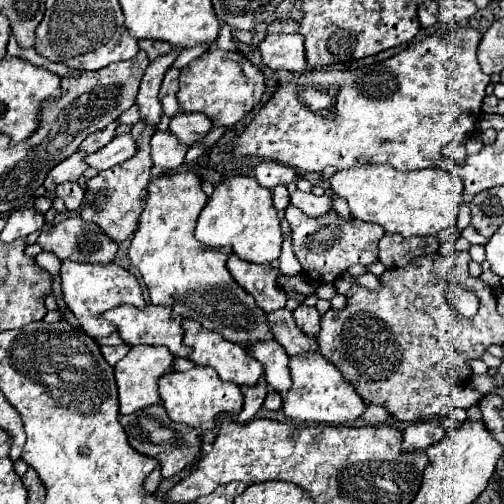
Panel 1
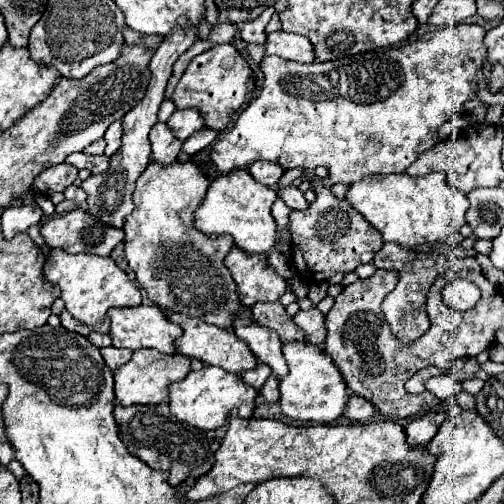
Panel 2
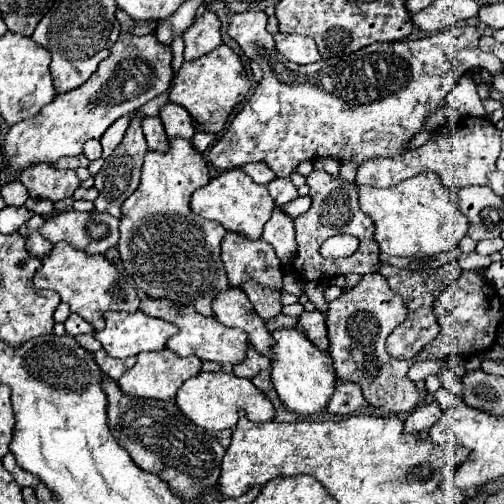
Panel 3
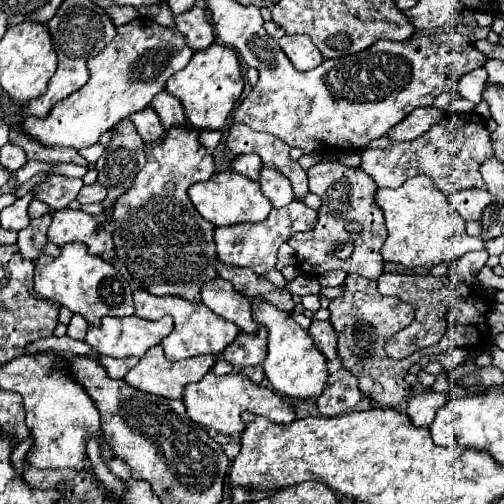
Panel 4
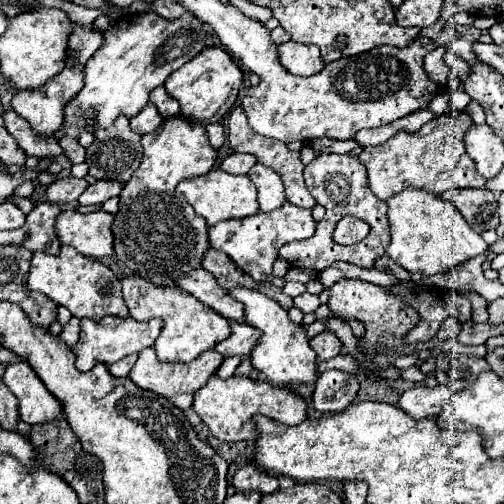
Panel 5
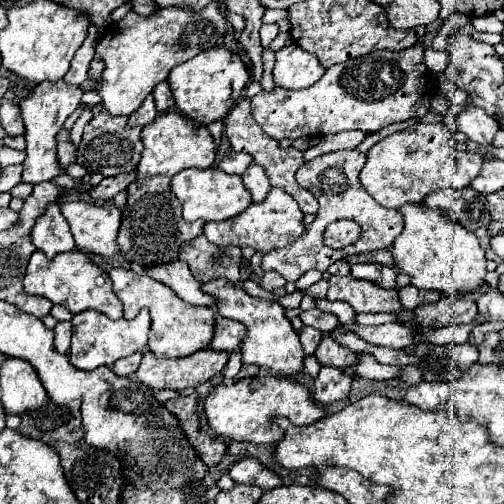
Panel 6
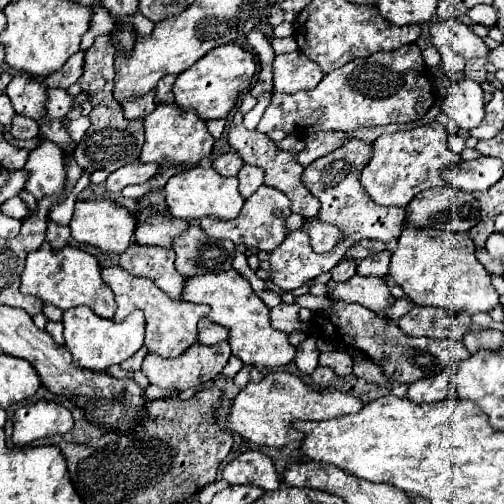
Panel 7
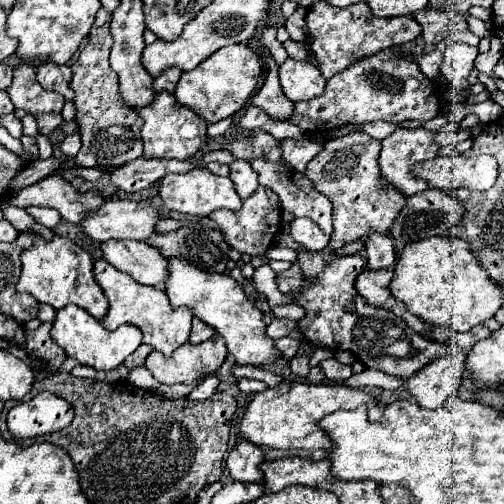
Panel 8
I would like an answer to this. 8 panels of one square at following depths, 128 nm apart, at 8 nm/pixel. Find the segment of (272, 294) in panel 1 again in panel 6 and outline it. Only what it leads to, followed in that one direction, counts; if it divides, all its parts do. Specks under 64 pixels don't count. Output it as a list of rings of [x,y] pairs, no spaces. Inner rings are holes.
[[[270,188],[268,196],[264,202],[252,202],[244,214],[232,218],[232,220],[224,220],[224,222],[206,222],[204,224],[204,236],[208,240],[212,240],[212,244],[218,246],[250,246],[252,250],[258,250],[262,254],[274,250],[274,248],[282,248],[292,244],[294,240],[298,240],[298,236],[304,232],[304,224],[302,224],[302,212],[296,204],[296,200],[286,194],[280,188]],[[264,272],[260,286],[266,288],[266,290],[274,290],[274,288],[284,288],[284,284],[286,284],[286,280],[280,274],[276,274],[276,272]]]

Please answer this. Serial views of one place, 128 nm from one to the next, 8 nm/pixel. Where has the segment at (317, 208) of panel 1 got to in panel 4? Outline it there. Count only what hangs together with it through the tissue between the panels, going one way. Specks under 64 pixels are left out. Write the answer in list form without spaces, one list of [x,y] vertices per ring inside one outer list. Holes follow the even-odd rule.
[[[262,166],[258,182],[260,182],[262,194],[270,200],[270,204],[274,208],[282,208],[282,206],[286,206],[286,204],[290,204],[294,200],[290,180],[284,174],[280,174],[276,168]]]

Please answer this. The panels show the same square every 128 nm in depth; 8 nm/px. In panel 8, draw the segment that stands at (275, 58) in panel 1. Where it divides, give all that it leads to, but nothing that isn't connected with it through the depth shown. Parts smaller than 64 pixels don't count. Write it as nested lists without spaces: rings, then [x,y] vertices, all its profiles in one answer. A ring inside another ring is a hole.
[[[288,58],[280,66],[280,84],[290,102],[302,102],[322,96],[326,80],[314,64]]]

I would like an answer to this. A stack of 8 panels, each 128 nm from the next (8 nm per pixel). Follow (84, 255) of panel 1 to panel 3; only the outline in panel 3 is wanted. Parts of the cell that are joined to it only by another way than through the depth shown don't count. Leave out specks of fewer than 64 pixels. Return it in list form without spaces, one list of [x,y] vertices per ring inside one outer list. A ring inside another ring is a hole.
[[[64,210],[46,218],[40,234],[52,244],[66,240],[86,254],[106,254],[106,250],[118,242],[118,218],[100,214],[96,210]]]

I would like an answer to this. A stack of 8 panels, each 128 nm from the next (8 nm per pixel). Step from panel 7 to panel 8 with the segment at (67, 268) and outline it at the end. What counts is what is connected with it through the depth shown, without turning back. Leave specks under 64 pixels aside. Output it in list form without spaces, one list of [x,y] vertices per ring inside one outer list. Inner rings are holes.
[[[36,236],[32,248],[20,254],[20,262],[22,272],[16,284],[18,292],[26,292],[38,302],[50,304],[56,310],[68,304],[76,304],[88,314],[92,314],[96,320],[100,320],[108,312],[108,300],[92,276],[92,256],[78,244],[74,244],[70,238],[54,236],[52,240],[44,240],[42,236]]]

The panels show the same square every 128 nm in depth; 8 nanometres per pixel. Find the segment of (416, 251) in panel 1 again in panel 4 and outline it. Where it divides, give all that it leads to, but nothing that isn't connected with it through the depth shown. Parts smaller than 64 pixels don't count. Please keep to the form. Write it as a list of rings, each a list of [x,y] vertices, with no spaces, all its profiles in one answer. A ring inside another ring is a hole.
[[[382,274],[378,278],[378,290],[384,296],[396,296],[404,302],[408,302],[414,310],[416,310],[416,318],[410,326],[402,328],[398,334],[394,334],[388,342],[386,342],[386,352],[390,358],[394,360],[402,360],[406,356],[410,356],[412,352],[432,346],[436,344],[446,330],[446,314],[452,302],[462,300],[468,296],[468,286],[466,284],[454,284],[448,276],[410,276],[410,274]]]

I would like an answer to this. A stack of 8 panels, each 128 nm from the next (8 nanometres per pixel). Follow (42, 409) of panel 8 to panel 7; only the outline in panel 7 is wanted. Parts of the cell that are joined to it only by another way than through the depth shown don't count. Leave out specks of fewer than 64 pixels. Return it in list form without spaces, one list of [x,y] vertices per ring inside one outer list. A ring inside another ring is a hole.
[[[53,401],[21,406],[12,416],[14,444],[30,444],[36,438],[49,438],[68,432],[74,425],[71,412]]]

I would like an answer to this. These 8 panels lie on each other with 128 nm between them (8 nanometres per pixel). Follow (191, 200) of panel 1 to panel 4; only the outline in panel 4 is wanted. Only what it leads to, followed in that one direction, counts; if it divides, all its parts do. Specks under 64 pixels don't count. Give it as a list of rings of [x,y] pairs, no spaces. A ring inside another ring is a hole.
[[[150,106],[132,114],[130,120],[136,126],[138,134],[142,136],[142,140],[148,142],[144,146],[146,166],[138,172],[138,176],[134,178],[134,184],[114,204],[112,240],[116,246],[116,256],[128,268],[134,282],[140,288],[146,288],[150,294],[156,294],[156,296],[168,296],[170,294],[170,296],[180,296],[184,300],[196,300],[200,296],[200,288],[208,280],[218,276],[216,266],[214,266],[216,264],[216,244],[212,240],[214,226],[208,224],[196,212],[186,190],[194,182],[204,182],[214,174],[212,154],[208,154],[206,148],[200,144],[200,140],[198,140],[200,130],[196,130],[192,126],[170,128],[170,130],[166,130],[166,136],[162,138],[164,128],[162,128],[154,108],[150,108]]]

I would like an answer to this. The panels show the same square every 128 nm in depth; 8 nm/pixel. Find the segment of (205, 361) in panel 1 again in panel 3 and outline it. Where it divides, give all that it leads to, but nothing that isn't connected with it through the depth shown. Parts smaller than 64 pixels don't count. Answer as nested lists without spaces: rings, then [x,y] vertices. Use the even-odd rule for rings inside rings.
[[[144,298],[140,302],[140,310],[152,318],[162,318],[162,320],[178,326],[178,332],[172,338],[168,338],[166,346],[180,358],[198,356],[200,360],[218,362],[226,370],[230,370],[234,364],[244,360],[246,346],[248,346],[246,332],[236,330],[236,328],[228,328],[228,326],[220,324],[214,316],[206,318],[206,316],[200,316],[194,308],[180,308],[178,304],[172,304],[172,300],[158,300],[158,298]]]

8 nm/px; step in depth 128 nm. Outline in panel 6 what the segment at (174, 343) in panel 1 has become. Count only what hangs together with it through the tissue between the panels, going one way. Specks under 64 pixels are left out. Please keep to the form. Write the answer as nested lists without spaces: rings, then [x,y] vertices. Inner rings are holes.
[[[86,310],[72,316],[72,344],[70,344],[70,362],[80,370],[94,370],[98,366],[112,366],[116,360],[126,358],[138,350],[144,350],[148,344],[150,332],[150,314],[148,310],[140,310],[134,320],[110,320],[104,314],[94,310]]]

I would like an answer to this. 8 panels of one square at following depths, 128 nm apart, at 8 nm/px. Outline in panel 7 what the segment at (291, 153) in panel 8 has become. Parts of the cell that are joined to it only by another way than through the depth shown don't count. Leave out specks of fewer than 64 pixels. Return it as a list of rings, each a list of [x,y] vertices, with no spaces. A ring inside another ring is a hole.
[[[314,132],[314,134],[308,136],[306,148],[296,154],[296,162],[300,166],[308,166],[316,158],[326,156],[328,152],[336,150],[338,146],[342,146],[344,142],[346,142],[344,132]]]

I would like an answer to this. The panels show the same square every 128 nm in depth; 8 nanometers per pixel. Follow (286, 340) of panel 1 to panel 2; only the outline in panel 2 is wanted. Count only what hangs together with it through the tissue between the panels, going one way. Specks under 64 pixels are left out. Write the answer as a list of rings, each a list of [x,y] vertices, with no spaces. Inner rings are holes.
[[[260,302],[260,304],[254,304],[250,310],[254,320],[262,326],[272,328],[282,342],[304,342],[304,332],[300,332],[300,328],[286,314],[280,302],[272,302],[272,304]]]

